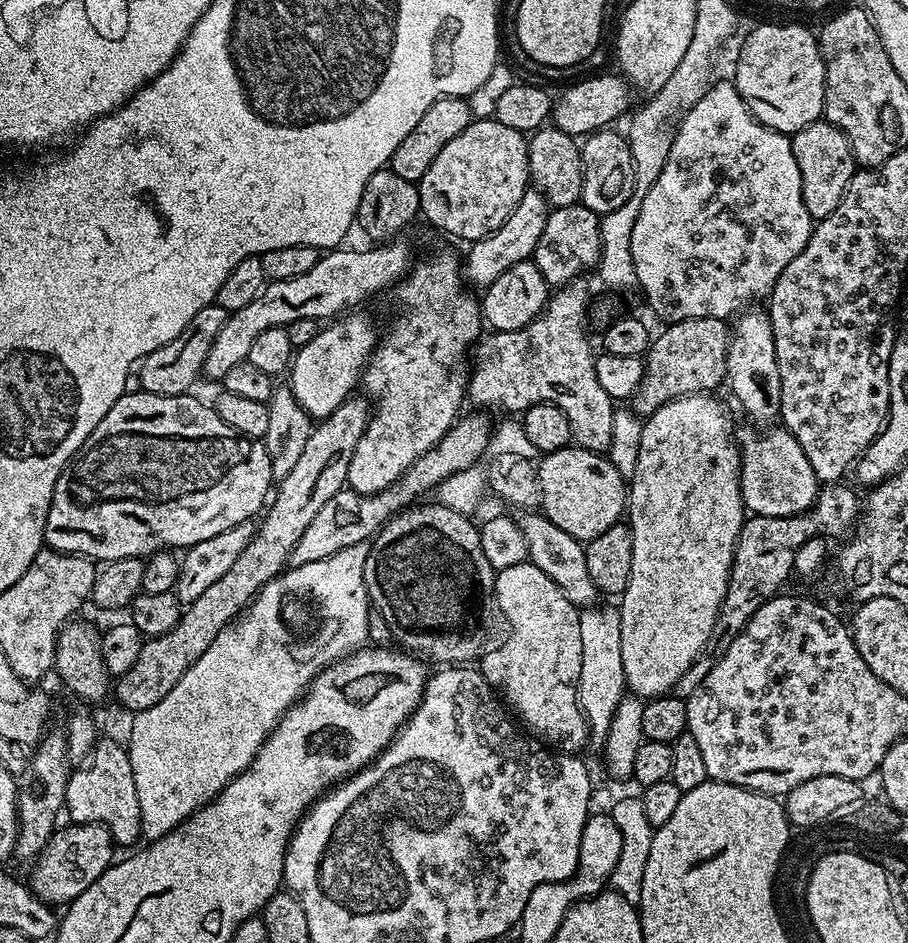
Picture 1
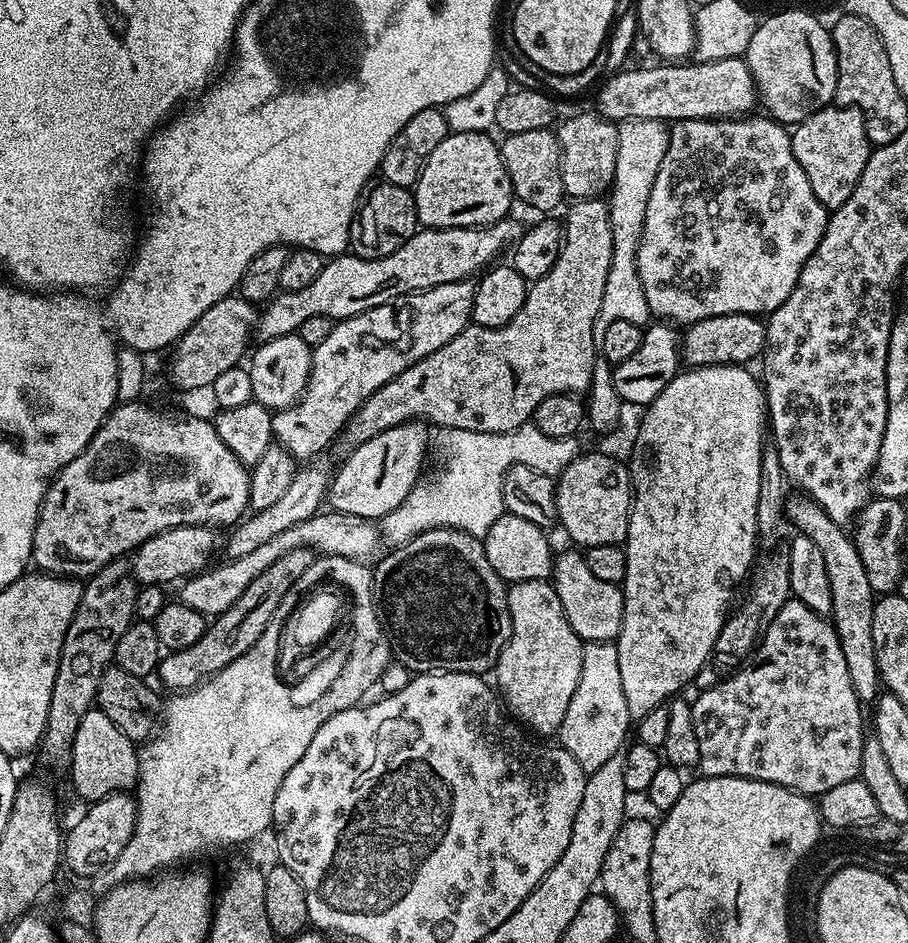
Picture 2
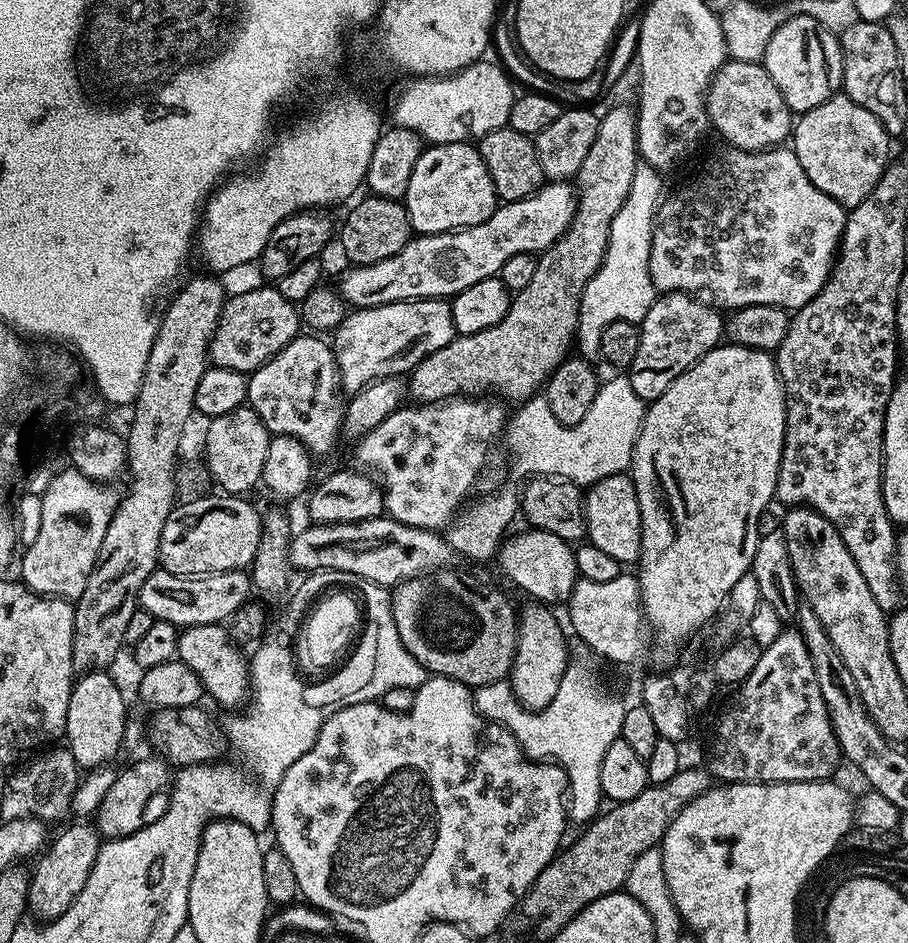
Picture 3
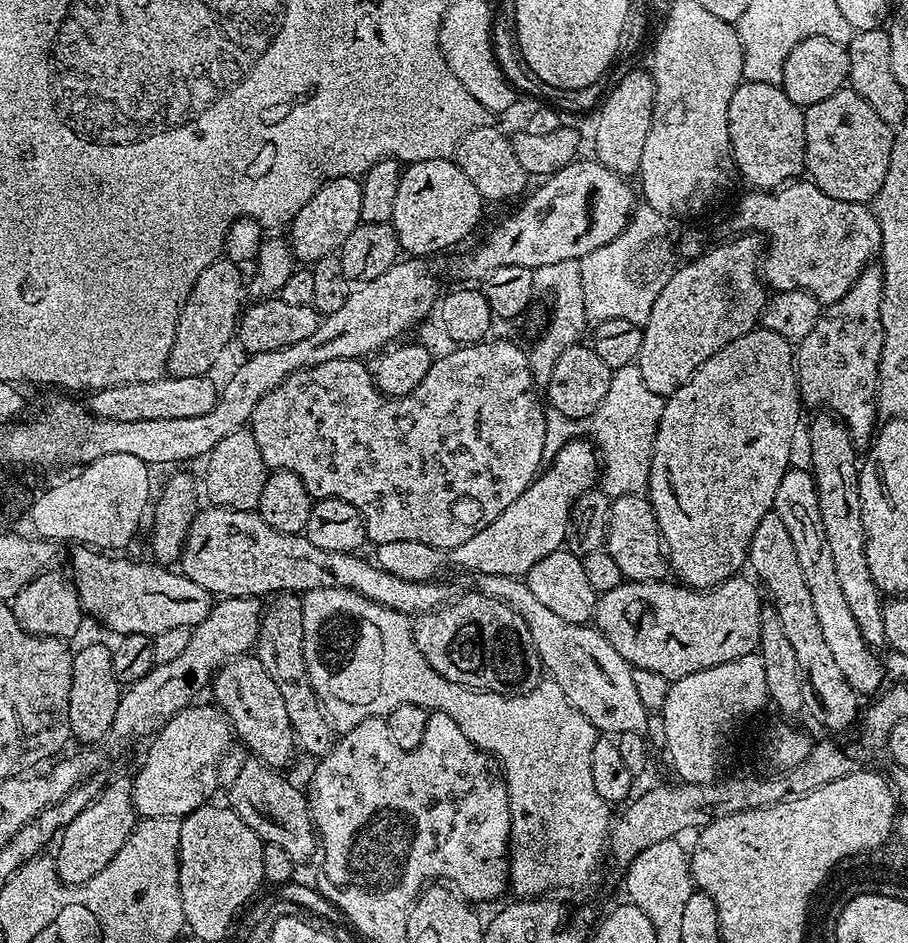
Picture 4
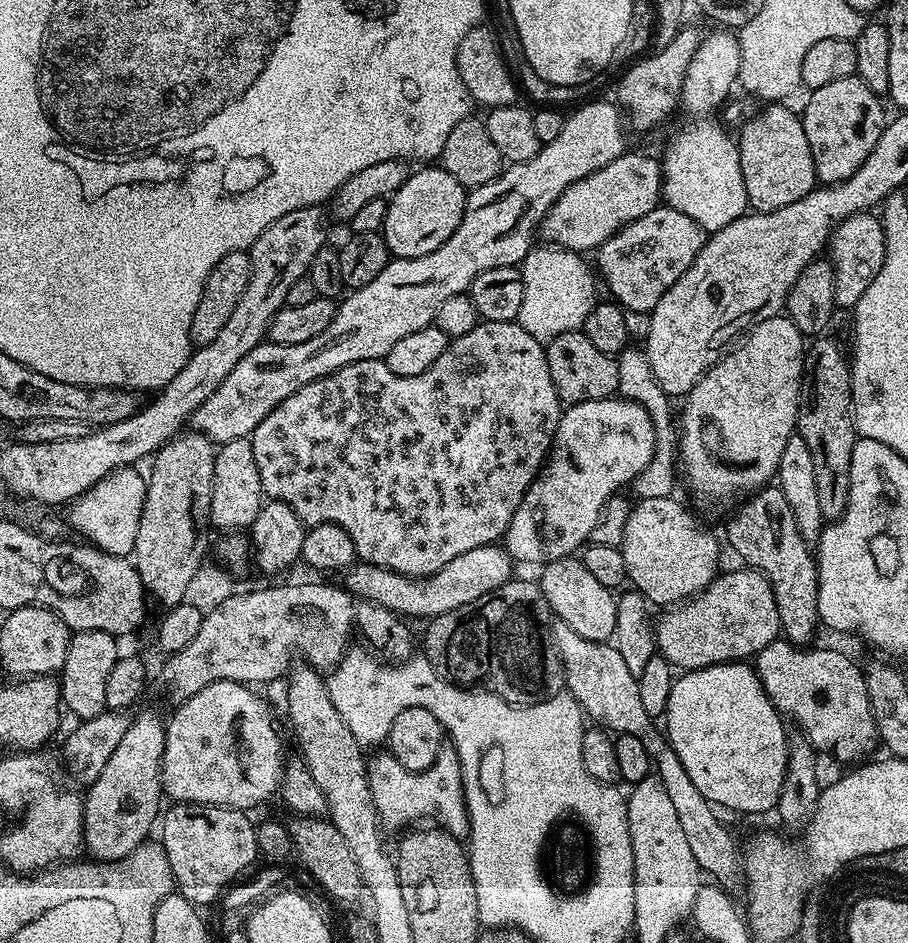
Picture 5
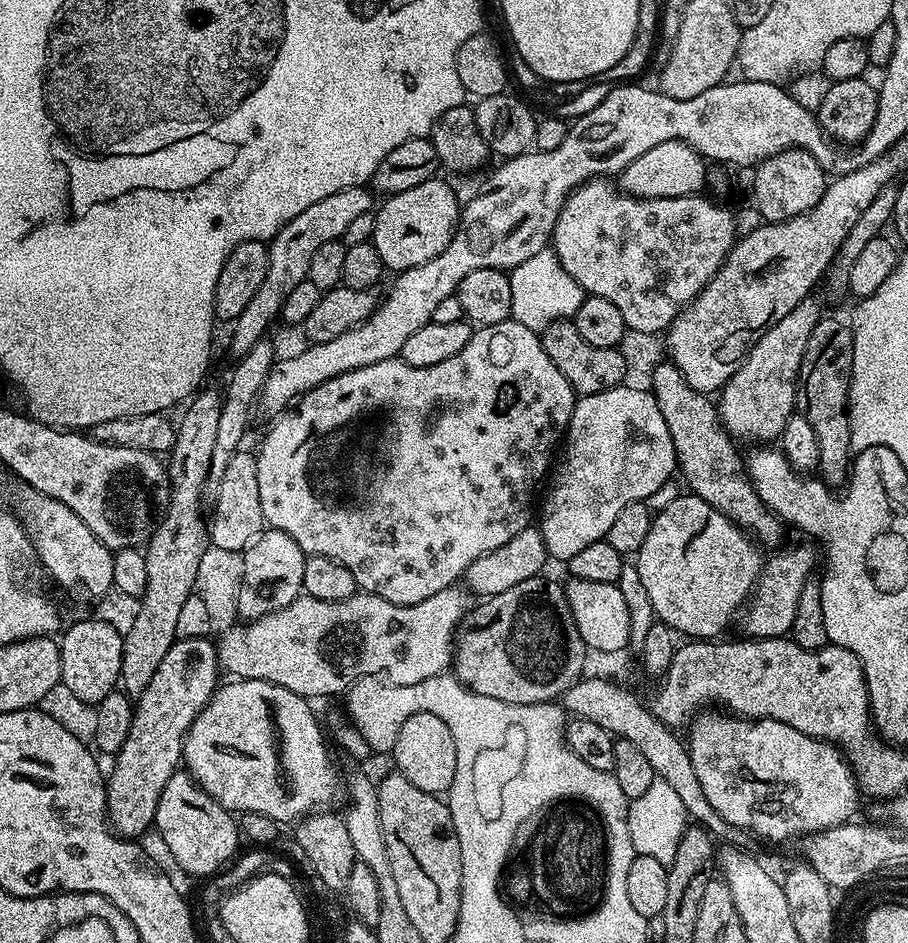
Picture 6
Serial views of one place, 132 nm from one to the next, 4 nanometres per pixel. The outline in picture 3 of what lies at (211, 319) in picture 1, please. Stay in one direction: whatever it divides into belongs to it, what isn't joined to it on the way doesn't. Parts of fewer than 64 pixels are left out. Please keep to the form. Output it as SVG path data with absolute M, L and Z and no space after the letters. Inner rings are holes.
M275 286L264 287L268 288L248 288L237 296L229 295L225 299L208 347L208 359L215 367L251 374L274 358L274 354L278 354L278 350L285 348L295 336L301 335L297 305L282 298Z

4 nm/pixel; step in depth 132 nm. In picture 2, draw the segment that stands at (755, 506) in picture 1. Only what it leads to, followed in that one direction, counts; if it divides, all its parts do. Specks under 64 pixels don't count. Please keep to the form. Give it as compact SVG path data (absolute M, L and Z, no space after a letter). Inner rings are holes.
M803 494L789 495L788 504L784 507L787 523L796 527L801 536L810 538L822 550L822 558L826 558L826 576L830 578L830 594L832 595L832 624L838 634L838 642L842 646L842 655L846 658L846 670L850 670L850 680L854 682L854 690L862 702L875 701L882 688L878 662L874 654L874 606L878 596L870 586L870 578L866 574L866 566L862 566L862 558L856 549L856 541L848 536L843 527L834 523L810 497Z

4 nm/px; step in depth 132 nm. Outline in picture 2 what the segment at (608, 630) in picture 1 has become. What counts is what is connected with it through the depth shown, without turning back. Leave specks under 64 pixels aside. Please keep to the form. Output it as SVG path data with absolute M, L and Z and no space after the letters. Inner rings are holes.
M612 642L585 643L582 674L578 690L574 690L570 706L566 706L566 718L562 718L558 733L559 747L568 751L589 774L609 761L616 751L623 749L629 739L627 736L630 736L630 717L626 694L622 694L622 674L618 670L616 645Z

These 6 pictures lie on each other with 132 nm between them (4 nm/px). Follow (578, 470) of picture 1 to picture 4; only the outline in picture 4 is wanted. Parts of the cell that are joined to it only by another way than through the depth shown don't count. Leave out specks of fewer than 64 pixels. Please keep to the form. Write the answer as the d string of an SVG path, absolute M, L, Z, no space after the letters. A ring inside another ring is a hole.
M626 494L612 500L606 547L610 558L618 562L618 570L622 570L625 581L654 580L665 575L666 556L662 551L660 527L656 521L656 511L652 509L652 502L647 495Z

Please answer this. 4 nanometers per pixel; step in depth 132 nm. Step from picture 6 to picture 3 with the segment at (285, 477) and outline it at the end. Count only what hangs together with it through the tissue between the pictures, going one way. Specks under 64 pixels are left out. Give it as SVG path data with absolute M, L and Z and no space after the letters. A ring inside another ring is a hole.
M316 334L295 336L285 348L274 354L274 358L270 358L248 376L247 407L253 408L258 418L262 418L269 434L289 436L302 442L316 458L326 455L335 446L336 439L341 439L345 403L340 386L340 371L331 343ZM468 394L449 396L447 400L435 400L432 404L416 402L411 406L413 408L400 407L390 418L378 422L374 430L355 441L356 460L361 464L357 465L374 474L384 494L384 511L392 519L415 528L444 530L473 495L476 483L483 476L495 474L510 416L507 411L504 413L505 405L499 399L473 398Z

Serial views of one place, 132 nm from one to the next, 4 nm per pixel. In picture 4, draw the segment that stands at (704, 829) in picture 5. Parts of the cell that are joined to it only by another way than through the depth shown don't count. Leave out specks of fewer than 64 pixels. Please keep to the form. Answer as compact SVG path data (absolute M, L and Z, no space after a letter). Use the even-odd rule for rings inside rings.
M486 573L477 575L475 587L482 595L498 600L514 609L532 631L534 646L540 655L543 671L562 686L562 694L604 734L644 732L649 709L642 706L638 689L634 686L633 667L614 650L599 628L588 624L566 622L558 618L530 591L527 579L506 574Z

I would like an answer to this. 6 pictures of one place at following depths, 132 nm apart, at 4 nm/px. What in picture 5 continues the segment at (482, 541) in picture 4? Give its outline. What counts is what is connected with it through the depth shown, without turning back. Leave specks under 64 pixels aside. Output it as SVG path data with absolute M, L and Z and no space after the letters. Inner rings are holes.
M609 398L567 405L560 413L552 451L548 453L539 476L526 490L518 510L514 510L514 518L502 537L508 555L516 562L525 560L528 564L543 566L552 560L563 560L579 553L589 543L604 503L640 477L642 470L650 466L654 449L656 431L650 414L641 404L623 398Z

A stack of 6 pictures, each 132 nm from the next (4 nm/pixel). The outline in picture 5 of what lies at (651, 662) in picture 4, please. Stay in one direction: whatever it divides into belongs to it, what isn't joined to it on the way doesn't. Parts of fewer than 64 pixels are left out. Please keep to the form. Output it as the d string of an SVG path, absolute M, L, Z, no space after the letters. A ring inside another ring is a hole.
M747 566L737 572L721 571L700 595L661 612L660 621L654 624L656 647L659 655L680 670L747 661L747 656L755 657L782 632L770 582Z

